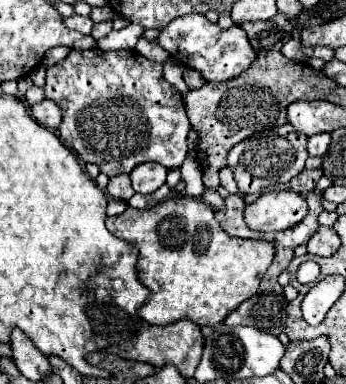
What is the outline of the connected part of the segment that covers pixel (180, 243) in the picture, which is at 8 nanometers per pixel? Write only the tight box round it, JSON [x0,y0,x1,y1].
[107,197,275,327]

